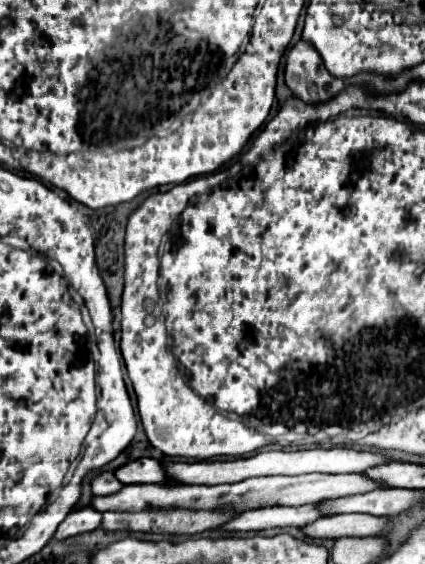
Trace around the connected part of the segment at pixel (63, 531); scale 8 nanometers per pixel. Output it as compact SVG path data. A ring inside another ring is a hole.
M83 506L77 510L71 510L67 518L61 522L61 526L55 532L55 538L69 538L83 532L91 532L101 526L101 512L93 510L93 506Z

